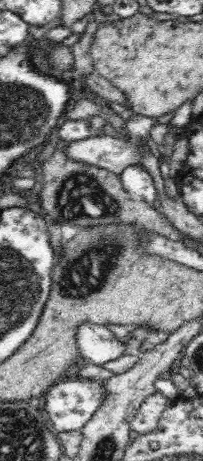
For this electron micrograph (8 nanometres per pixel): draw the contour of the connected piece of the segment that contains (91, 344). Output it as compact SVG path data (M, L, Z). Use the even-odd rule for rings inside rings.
M80 323L76 327L76 342L81 350L81 359L101 365L126 354L127 346L105 325Z

